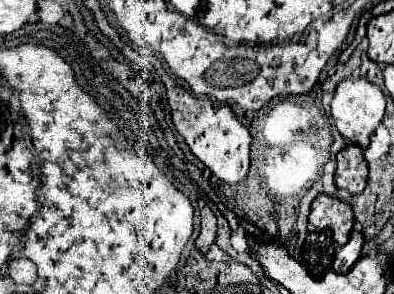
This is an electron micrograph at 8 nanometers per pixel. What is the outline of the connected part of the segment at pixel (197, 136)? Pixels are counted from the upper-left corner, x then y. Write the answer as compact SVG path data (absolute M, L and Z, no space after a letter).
M157 67L157 73L163 75L161 81L167 89L167 103L171 109L173 125L189 145L191 153L223 183L235 185L243 181L249 169L249 145L251 145L251 135L247 127L233 115L233 111L227 105L221 105L221 103L217 105L217 103L211 103L209 99L197 99L189 95L189 91L177 85L177 81L169 73L165 73L161 67Z

